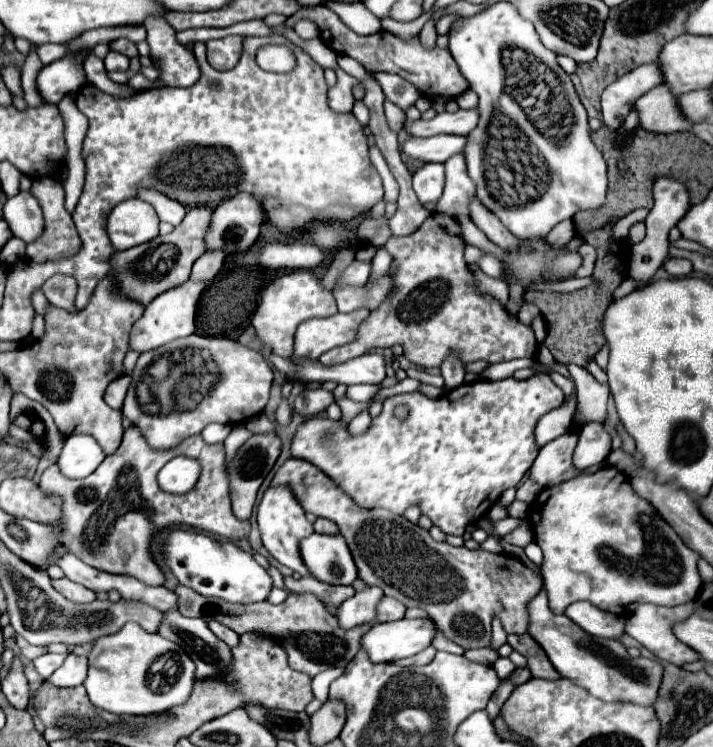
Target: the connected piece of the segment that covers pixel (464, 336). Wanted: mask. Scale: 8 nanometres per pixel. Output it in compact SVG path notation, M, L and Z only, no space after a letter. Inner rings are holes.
M436 212L430 218L426 218L424 224L420 226L420 230L416 230L408 236L392 236L386 242L386 250L392 254L394 262L398 262L398 278L394 282L396 284L394 294L390 294L390 298L386 298L386 302L378 310L370 312L368 320L360 326L360 338L356 342L352 342L350 346L340 346L340 348L328 350L326 354L320 356L320 360L326 366L342 364L342 362L362 356L368 348L374 348L374 346L388 348L394 344L402 344L404 356L420 368L440 368L442 362L452 352L462 354L464 364L470 364L476 360L496 364L496 362L504 362L504 360L536 356L538 342L534 338L532 328L522 324L518 318L512 318L504 310L504 306L500 306L500 302L494 300L492 296L478 294L474 276L468 270L468 264L464 260L464 248L466 248L466 240L462 236L462 228L460 228L458 220L448 214L442 214L442 212Z

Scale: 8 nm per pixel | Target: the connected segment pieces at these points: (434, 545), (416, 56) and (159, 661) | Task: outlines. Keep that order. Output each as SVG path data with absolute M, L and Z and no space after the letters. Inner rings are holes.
M286 460L276 472L274 484L288 484L306 512L338 524L354 556L358 574L368 586L382 588L386 596L400 600L406 608L418 606L426 610L438 624L438 630L464 650L490 646L490 622L494 616L502 620L504 630L510 634L528 630L528 600L538 594L542 580L520 560L508 554L468 550L464 546L454 548L446 542L436 542L428 530L422 530L404 516L384 508L360 508L332 478L306 460Z
M306 6L298 14L290 16L284 22L284 26L286 28L292 28L300 20L298 16L306 18L306 20L312 20L318 26L320 40L330 50L334 50L336 54L346 54L346 56L358 60L370 72L390 72L390 74L398 74L404 80L408 80L410 84L414 84L420 90L420 94L426 96L426 98L440 98L440 96L442 98L456 98L456 96L464 94L470 88L468 80L462 76L462 72L460 72L460 68L458 68L456 60L452 58L452 54L450 54L448 48L434 46L432 50L428 50L428 48L424 48L420 44L420 38L418 36L414 36L410 40L402 40L396 34L386 32L386 30L380 30L380 32L370 34L370 36L360 36L360 34L352 32L326 6Z
M128 622L120 632L102 636L94 642L88 654L88 676L84 688L90 702L102 710L114 714L158 714L190 696L190 686L194 682L194 662L178 644L158 636L148 634L134 622Z

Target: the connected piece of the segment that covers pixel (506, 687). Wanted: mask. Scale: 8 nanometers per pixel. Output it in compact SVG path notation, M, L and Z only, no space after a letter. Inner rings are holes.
M509 680L501 681L500 686L498 686L497 690L492 694L485 709L487 712L490 712L490 718L496 718L496 716L498 716L502 704L508 700L508 696L512 694L514 688L516 688L516 686L514 686Z

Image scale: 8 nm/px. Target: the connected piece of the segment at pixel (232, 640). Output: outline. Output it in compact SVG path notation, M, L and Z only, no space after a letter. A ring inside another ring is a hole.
M208 622L208 628L210 628L222 642L226 642L230 648L234 648L234 646L238 644L238 634L234 634L234 630L222 626L220 622Z

